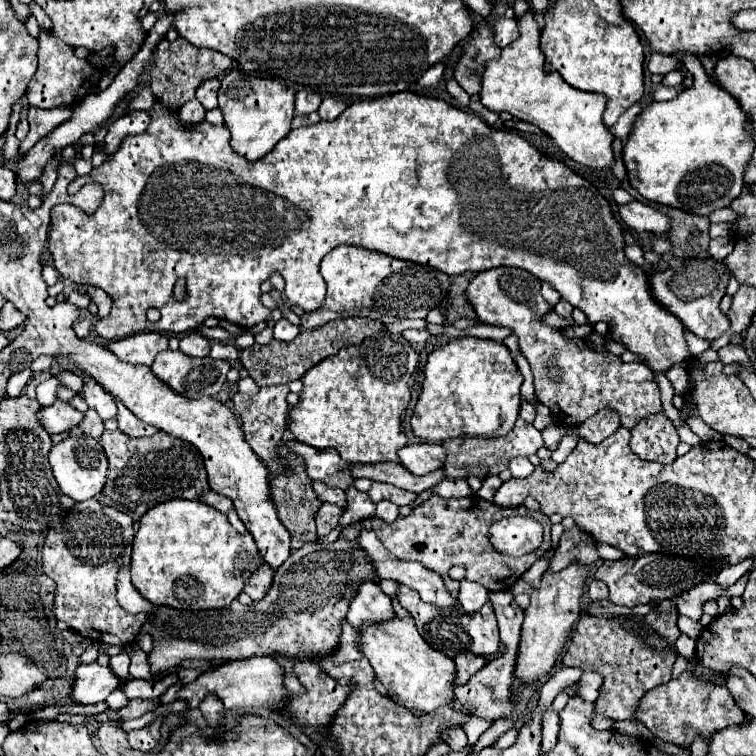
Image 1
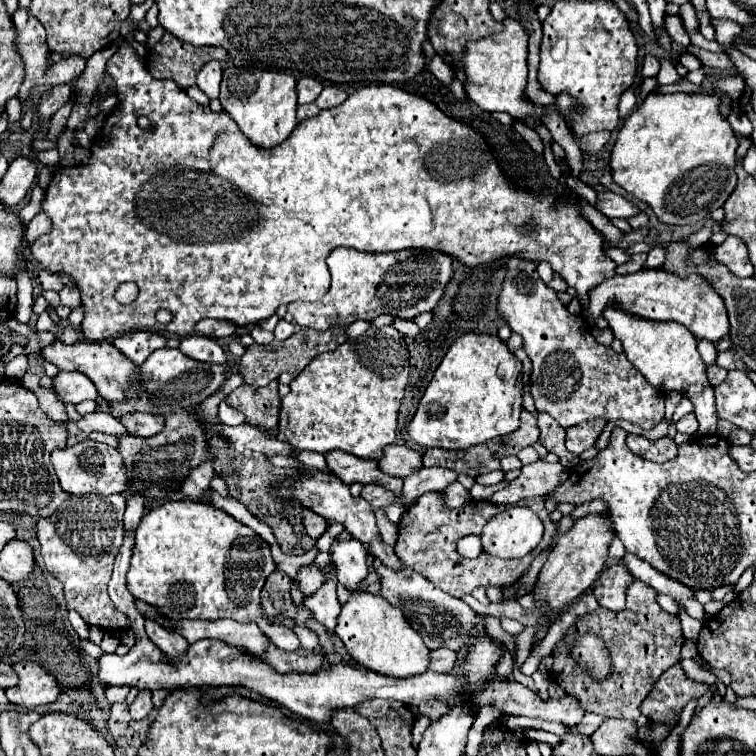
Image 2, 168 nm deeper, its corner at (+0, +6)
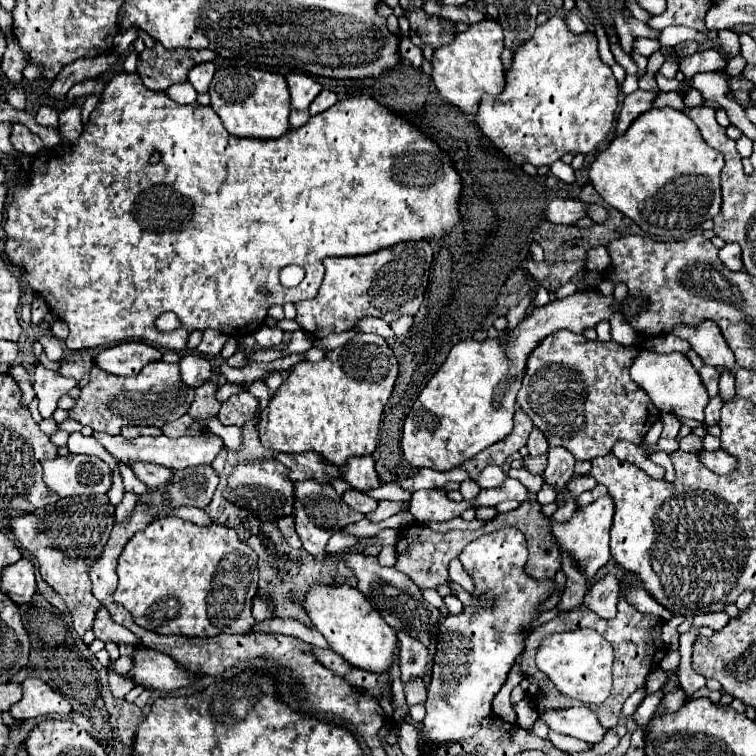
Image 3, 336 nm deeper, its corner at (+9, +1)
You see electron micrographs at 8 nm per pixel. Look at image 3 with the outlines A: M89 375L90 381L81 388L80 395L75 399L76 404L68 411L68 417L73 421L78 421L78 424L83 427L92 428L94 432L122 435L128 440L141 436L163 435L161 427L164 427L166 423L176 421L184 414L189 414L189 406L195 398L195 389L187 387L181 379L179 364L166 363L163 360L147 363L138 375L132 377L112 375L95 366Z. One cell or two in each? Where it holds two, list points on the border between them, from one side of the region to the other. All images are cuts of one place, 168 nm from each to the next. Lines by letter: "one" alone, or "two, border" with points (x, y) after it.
A: two, border (160, 429), (152, 425), (128, 424), (121, 430), (121, 434)

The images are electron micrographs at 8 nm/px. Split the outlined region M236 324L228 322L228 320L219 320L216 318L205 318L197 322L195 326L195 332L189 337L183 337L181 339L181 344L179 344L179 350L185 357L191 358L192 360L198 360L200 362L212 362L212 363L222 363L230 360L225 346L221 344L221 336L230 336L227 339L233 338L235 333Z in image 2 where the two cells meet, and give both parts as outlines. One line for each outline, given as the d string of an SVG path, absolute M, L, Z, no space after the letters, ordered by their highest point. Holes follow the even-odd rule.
M205 318L197 322L195 332L202 336L214 337L214 339L222 340L221 336L230 336L227 339L233 338L236 324L228 322L228 320L219 320L216 318Z
M194 332L194 334L189 335L189 337L180 339L180 352L192 360L218 364L230 360L225 346L222 345L221 348L221 346L219 346L221 342L218 339L214 339L214 337L202 336Z

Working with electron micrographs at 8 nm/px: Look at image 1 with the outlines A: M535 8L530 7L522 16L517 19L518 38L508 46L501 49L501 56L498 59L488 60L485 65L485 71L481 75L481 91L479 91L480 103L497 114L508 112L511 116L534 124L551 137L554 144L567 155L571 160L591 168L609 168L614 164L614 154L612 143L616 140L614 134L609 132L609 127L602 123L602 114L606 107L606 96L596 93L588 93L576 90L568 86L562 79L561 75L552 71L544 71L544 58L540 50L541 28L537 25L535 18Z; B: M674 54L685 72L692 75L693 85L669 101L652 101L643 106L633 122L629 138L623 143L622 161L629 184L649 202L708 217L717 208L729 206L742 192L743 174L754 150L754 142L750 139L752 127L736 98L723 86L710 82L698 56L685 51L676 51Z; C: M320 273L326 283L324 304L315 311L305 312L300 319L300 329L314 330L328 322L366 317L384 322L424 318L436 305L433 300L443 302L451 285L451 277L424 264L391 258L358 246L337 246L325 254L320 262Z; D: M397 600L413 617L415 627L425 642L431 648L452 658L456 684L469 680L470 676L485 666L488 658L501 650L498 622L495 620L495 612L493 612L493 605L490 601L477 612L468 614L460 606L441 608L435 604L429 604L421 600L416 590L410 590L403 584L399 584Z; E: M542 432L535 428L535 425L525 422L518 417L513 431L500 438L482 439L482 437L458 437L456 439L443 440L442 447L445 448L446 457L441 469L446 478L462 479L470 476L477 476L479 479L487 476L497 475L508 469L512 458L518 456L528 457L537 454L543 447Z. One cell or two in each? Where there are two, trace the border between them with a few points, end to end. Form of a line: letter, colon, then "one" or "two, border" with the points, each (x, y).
A: one
B: one
C: one
D: two, border (453, 658), (458, 652), (466, 651), (487, 658)
E: one

